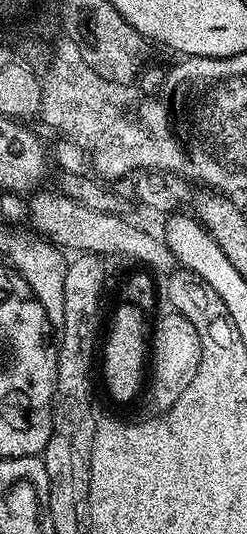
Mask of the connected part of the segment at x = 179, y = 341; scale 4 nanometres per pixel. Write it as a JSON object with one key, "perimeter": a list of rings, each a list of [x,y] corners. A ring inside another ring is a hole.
{"perimeter":[[[172,310],[166,311],[151,330],[149,346],[149,377],[141,403],[148,417],[161,416],[171,406],[175,406],[183,392],[190,386],[198,373],[199,362],[202,360],[202,343],[199,342],[198,331],[183,315]]]}

